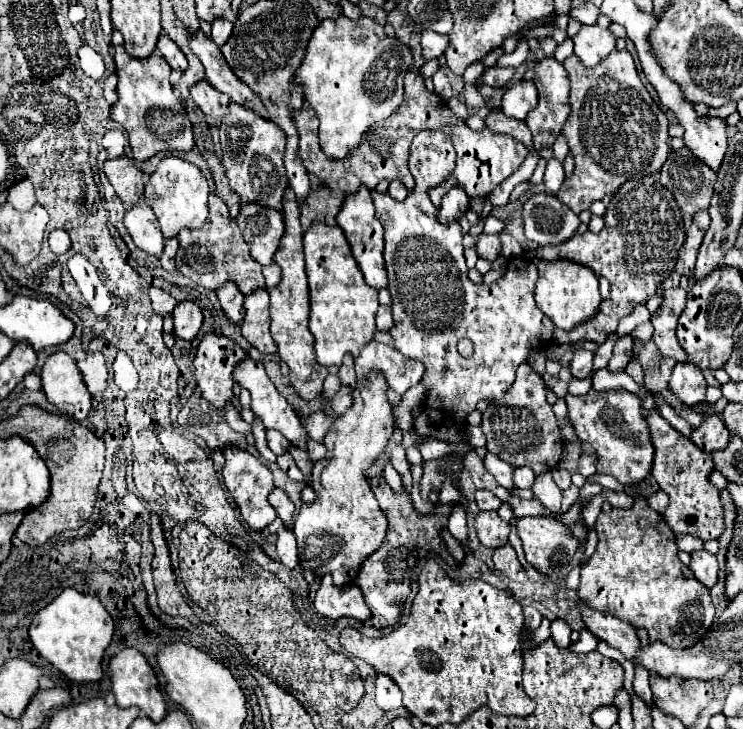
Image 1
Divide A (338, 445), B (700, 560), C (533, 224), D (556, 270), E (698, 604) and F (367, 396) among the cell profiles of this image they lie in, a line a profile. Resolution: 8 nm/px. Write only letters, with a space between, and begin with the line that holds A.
A F
B
C
D
E

